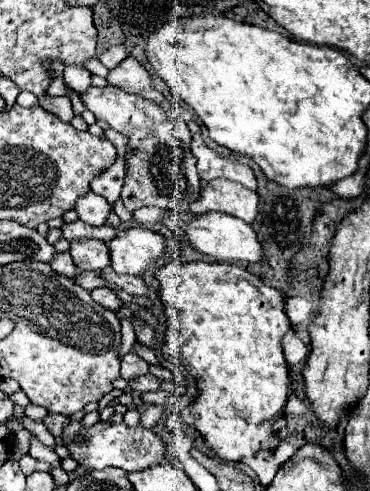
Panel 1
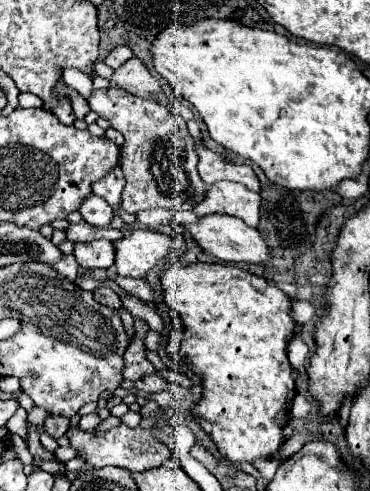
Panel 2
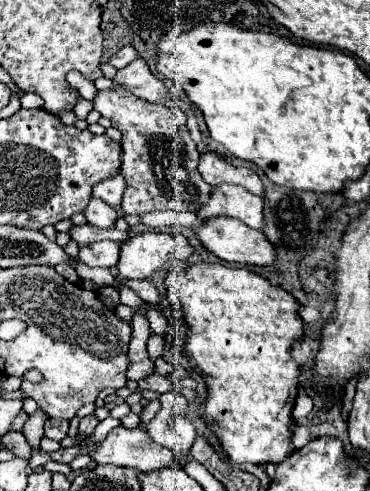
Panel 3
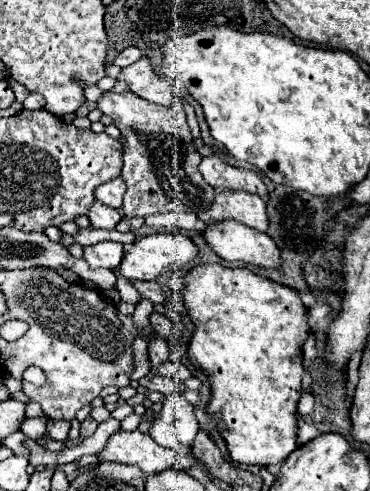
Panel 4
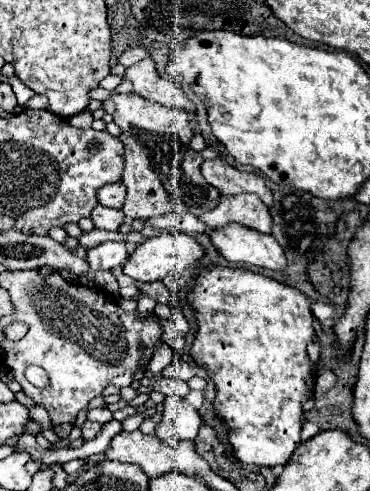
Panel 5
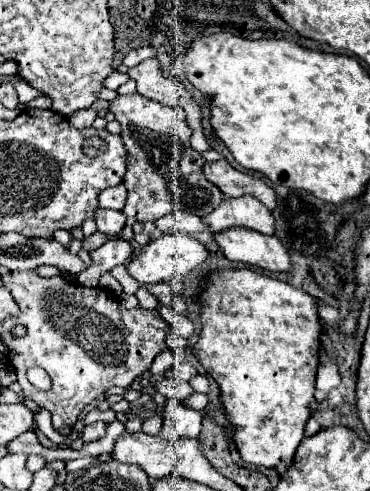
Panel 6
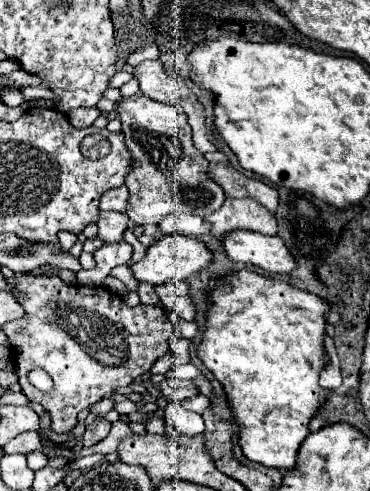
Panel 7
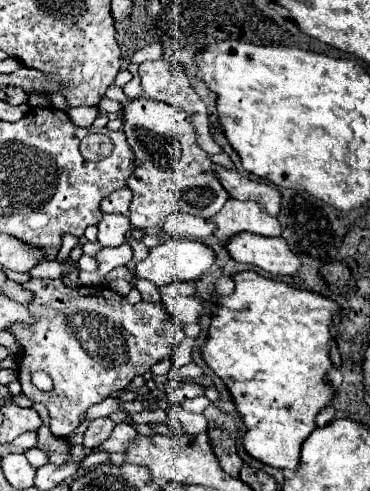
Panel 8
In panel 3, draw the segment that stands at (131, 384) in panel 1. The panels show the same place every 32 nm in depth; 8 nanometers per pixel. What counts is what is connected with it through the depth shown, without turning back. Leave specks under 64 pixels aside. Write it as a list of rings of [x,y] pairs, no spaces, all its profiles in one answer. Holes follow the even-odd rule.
[[[150,374],[137,383],[142,390],[152,390],[152,392],[158,392],[158,394],[170,392],[174,388],[174,382],[168,376],[160,376],[160,374]]]

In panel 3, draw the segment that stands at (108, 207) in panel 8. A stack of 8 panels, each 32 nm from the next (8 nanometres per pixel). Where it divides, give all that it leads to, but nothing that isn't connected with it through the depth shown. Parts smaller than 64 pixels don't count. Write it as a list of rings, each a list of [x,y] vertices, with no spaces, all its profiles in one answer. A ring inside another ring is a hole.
[[[118,172],[116,176],[110,176],[102,182],[98,182],[94,186],[94,196],[96,198],[102,198],[106,204],[110,204],[112,208],[120,208],[120,200],[122,200],[122,194],[124,194],[124,188],[126,188],[126,182],[124,182],[124,176]]]

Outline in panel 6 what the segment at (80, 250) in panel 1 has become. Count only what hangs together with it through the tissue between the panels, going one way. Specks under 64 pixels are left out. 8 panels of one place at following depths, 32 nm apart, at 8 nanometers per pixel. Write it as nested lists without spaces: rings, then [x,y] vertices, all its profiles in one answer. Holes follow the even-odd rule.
[[[108,240],[106,244],[102,244],[100,248],[90,252],[92,264],[90,264],[90,268],[86,272],[76,276],[78,284],[98,286],[98,278],[104,272],[110,272],[118,264],[128,264],[130,256],[132,256],[130,242],[126,242],[126,240]]]

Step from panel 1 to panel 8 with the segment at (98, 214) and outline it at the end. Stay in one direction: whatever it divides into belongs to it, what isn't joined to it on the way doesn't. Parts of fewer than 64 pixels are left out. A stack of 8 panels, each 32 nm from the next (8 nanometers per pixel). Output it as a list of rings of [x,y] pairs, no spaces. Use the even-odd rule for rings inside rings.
[[[102,214],[98,224],[98,242],[102,246],[116,246],[126,240],[130,232],[130,220],[124,214]]]

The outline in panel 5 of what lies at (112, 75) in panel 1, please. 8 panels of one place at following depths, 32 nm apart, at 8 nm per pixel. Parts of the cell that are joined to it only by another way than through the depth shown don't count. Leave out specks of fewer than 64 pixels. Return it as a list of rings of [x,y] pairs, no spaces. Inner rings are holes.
[[[144,58],[138,64],[126,68],[126,72],[122,76],[134,84],[134,92],[138,96],[142,96],[150,102],[194,110],[194,104],[186,98],[186,94],[170,78],[160,76],[156,72],[152,58]]]

